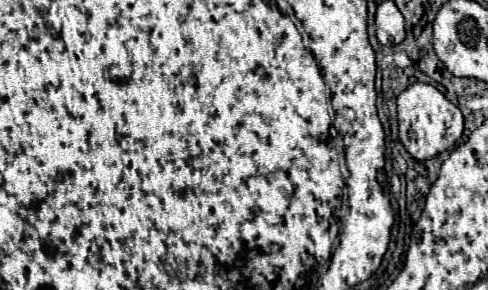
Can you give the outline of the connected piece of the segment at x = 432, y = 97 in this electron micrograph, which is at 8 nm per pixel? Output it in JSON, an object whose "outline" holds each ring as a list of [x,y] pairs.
{"outline":[[[415,82],[397,96],[399,140],[415,160],[429,160],[445,150],[451,150],[463,134],[463,114],[435,86]]]}

